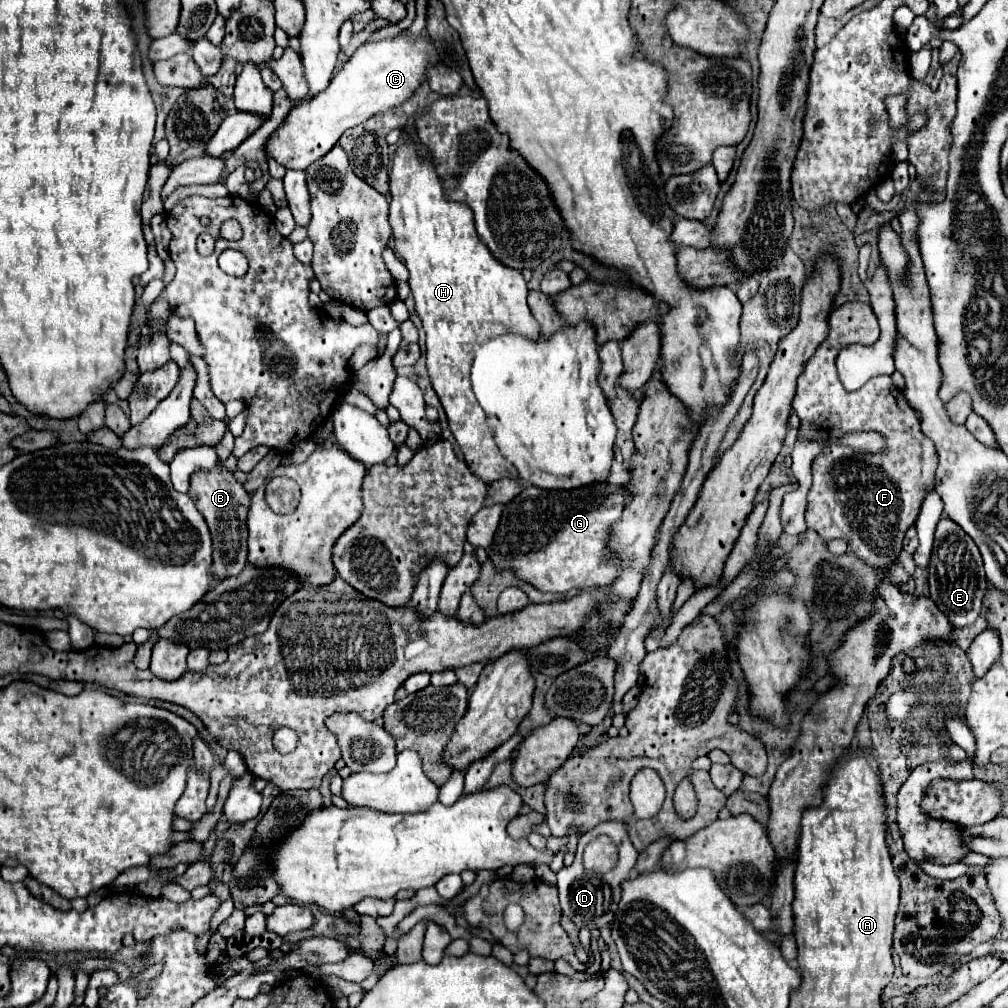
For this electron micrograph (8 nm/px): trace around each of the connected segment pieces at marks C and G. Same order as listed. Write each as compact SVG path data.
M402 30L394 38L366 42L352 54L320 96L304 100L292 108L292 114L288 114L278 132L268 138L268 146L264 148L266 156L278 160L284 168L306 170L336 146L346 128L358 126L374 114L404 104L404 100L408 100L426 80L428 68L438 64L438 60L436 46L426 34L410 36Z
M594 482L574 490L544 490L538 486L524 488L516 500L504 504L502 520L494 536L488 554L496 568L514 568L520 578L536 586L540 592L568 592L572 588L590 590L590 588L608 588L618 574L622 572L626 560L620 554L614 554L610 548L612 524L622 518L624 506L630 500L630 492L624 484Z

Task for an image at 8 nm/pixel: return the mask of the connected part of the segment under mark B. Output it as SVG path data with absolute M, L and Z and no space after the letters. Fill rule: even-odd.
M216 464L212 470L198 470L190 478L192 500L200 514L204 516L206 524L210 526L212 540L214 540L214 564L212 572L216 578L226 578L238 574L246 564L246 512L250 506L250 494L246 492L244 484L238 482L234 472Z

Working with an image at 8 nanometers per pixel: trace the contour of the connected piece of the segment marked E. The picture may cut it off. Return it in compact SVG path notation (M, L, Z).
M946 514L940 518L936 528L934 548L928 566L928 584L930 584L930 598L956 628L968 628L976 622L982 610L982 598L988 588L984 578L982 556L974 540Z

